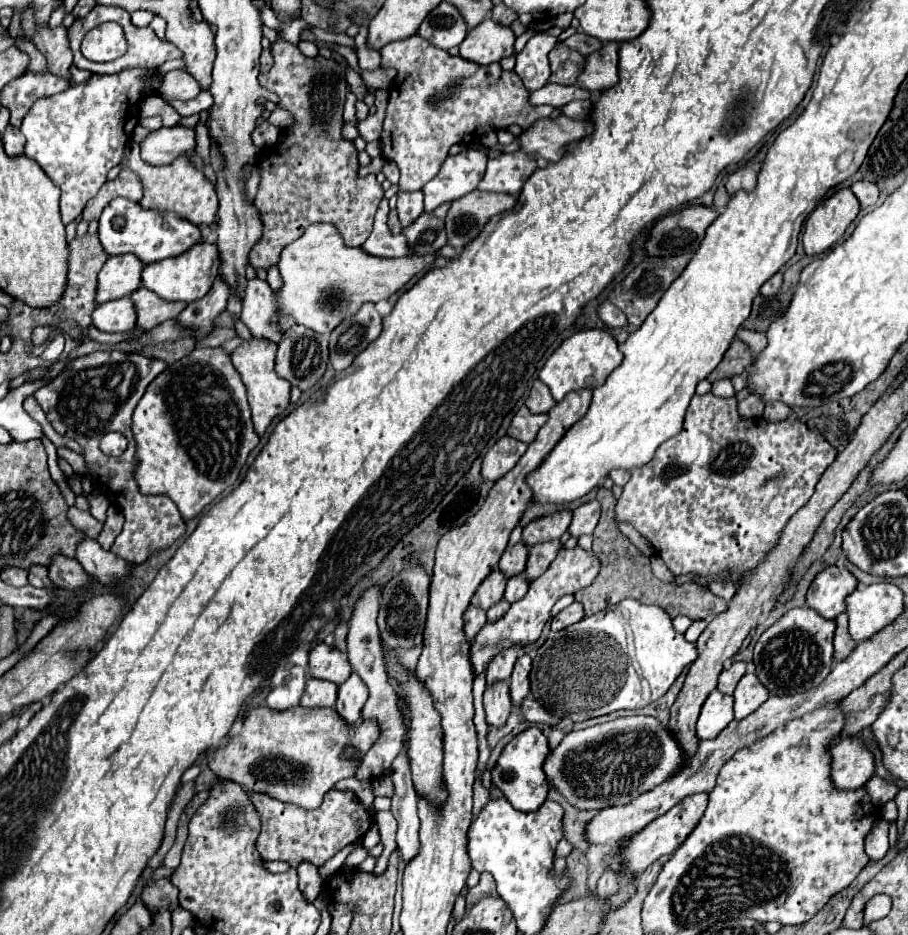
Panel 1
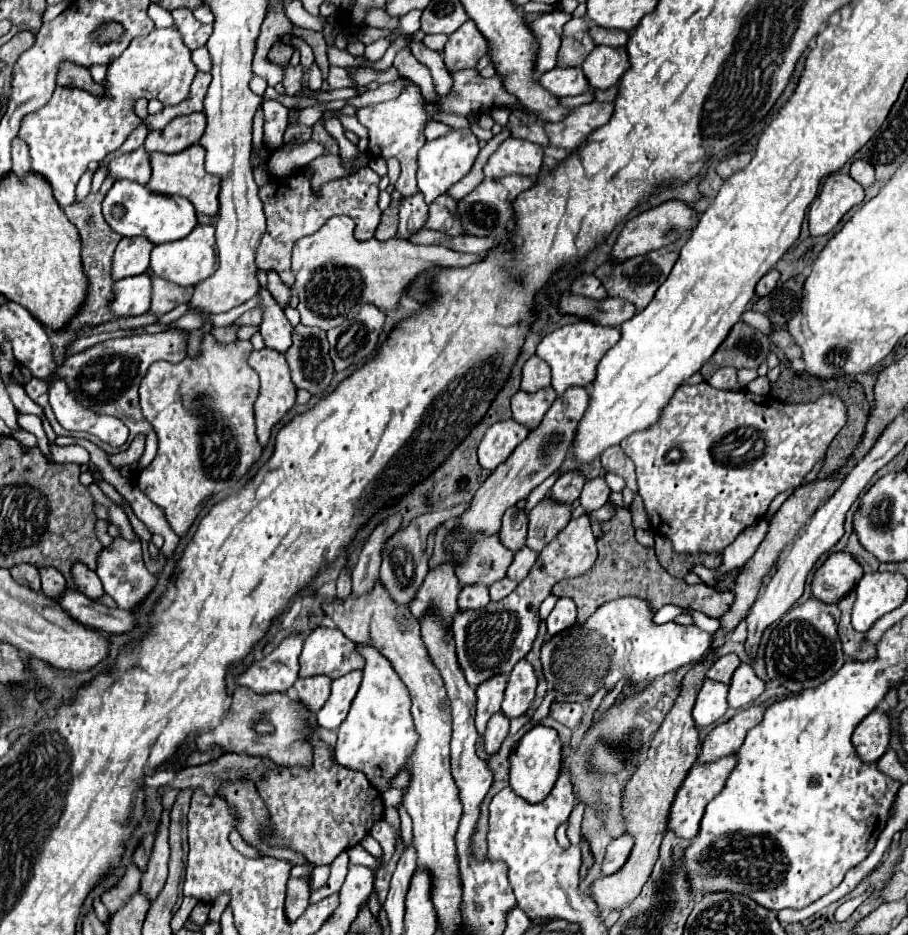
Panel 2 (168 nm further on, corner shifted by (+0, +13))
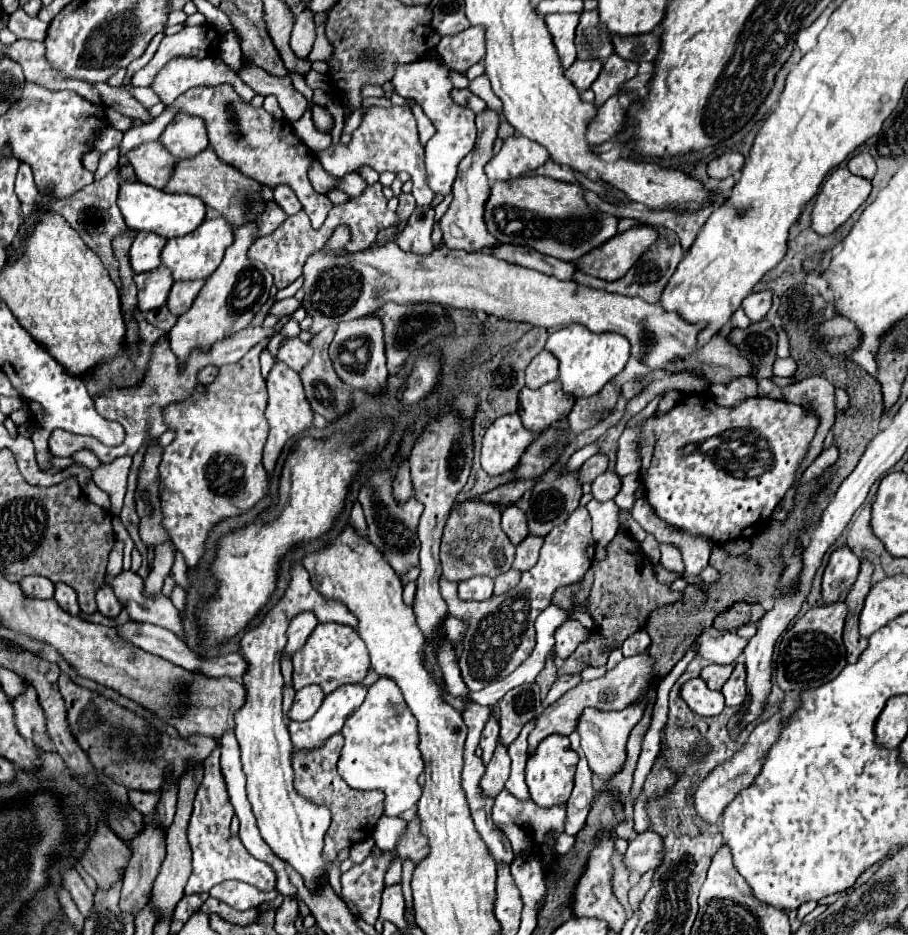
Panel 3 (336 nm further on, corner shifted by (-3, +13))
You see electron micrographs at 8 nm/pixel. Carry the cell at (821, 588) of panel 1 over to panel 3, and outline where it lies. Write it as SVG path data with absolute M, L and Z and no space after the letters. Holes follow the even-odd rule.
M847 546L837 548L831 554L825 574L823 574L823 584L821 584L823 600L827 604L839 602L843 598L843 594L849 592L849 588L853 586L853 582L859 574L859 566L861 566L859 556L853 554Z

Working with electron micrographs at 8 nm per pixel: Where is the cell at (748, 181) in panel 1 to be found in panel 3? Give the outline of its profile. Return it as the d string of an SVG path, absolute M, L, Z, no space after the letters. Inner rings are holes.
M729 152L729 154L721 154L719 158L715 158L713 162L709 162L709 176L711 178L717 178L717 180L723 180L727 176L735 176L739 174L739 170L743 168L743 154L739 152Z

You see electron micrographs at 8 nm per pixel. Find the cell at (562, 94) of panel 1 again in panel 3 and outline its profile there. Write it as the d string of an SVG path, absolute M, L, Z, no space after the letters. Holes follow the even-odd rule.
M577 60L577 62L573 62L571 68L565 70L565 78L571 80L571 84L579 92L583 92L583 90L591 88L591 84L597 80L601 66L603 66L601 60Z

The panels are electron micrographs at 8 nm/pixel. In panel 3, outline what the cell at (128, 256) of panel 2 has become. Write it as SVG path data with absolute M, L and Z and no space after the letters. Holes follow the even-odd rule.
M137 232L129 250L129 264L135 274L155 270L159 262L159 254L165 246L165 238L151 232Z

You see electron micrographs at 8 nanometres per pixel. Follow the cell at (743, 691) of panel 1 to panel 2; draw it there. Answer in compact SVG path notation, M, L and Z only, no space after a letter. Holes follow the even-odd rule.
M742 662L730 680L730 690L728 690L730 708L744 708L746 704L754 702L762 692L764 692L764 682L754 674L750 664Z

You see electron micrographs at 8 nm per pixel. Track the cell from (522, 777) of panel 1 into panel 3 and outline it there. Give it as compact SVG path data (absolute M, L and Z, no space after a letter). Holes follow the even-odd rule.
M551 734L545 740L541 740L535 752L527 756L527 766L525 766L525 782L529 786L531 800L543 808L551 808L559 802L567 802L573 790L573 774L575 774L577 760L579 756L571 750L567 736Z

